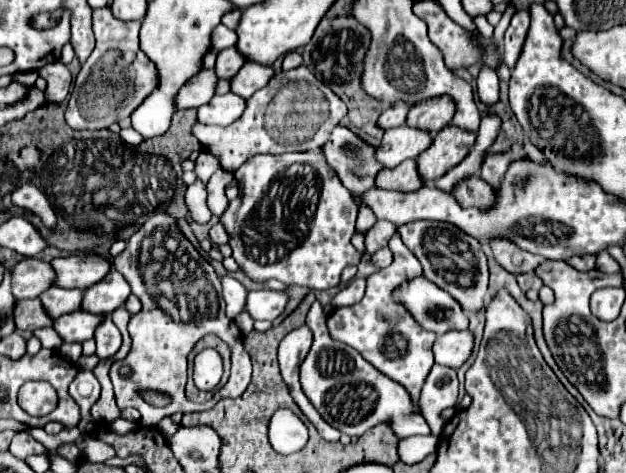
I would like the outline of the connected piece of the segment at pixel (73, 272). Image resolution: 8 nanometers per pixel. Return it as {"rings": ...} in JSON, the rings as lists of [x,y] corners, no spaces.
{"rings":[[[69,255],[53,259],[51,267],[55,269],[55,287],[87,289],[109,273],[111,263],[99,255]]]}

